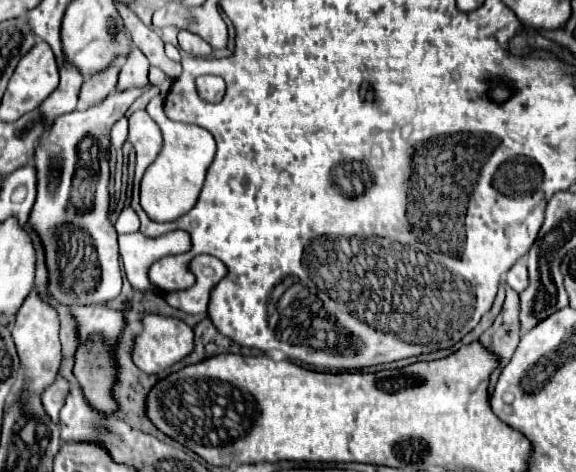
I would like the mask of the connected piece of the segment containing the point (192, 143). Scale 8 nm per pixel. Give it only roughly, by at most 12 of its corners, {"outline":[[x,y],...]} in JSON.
{"outline":[[147,105],[163,147],[141,181],[141,207],[173,221],[197,201],[213,135]]}

